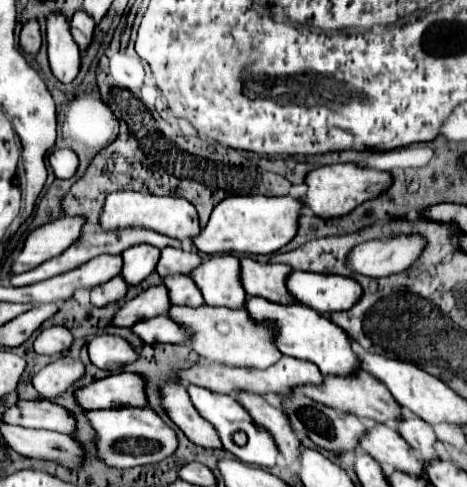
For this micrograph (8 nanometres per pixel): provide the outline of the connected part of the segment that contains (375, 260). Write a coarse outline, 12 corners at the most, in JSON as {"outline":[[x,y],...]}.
{"outline":[[420,233],[372,239],[348,255],[368,277],[388,277],[416,263]]}

